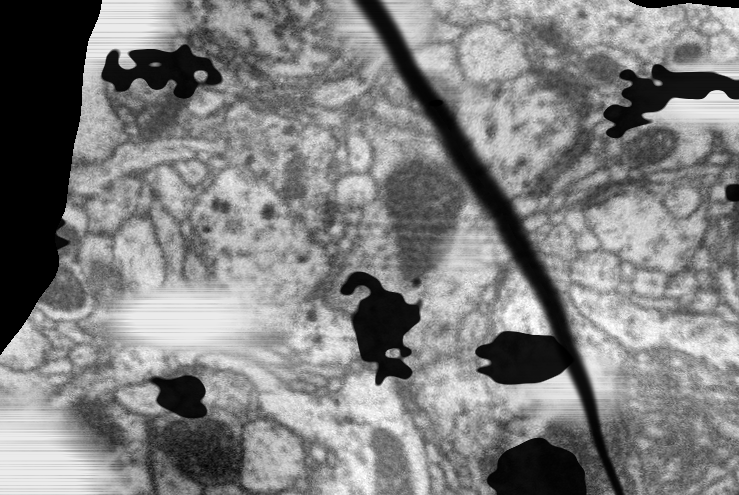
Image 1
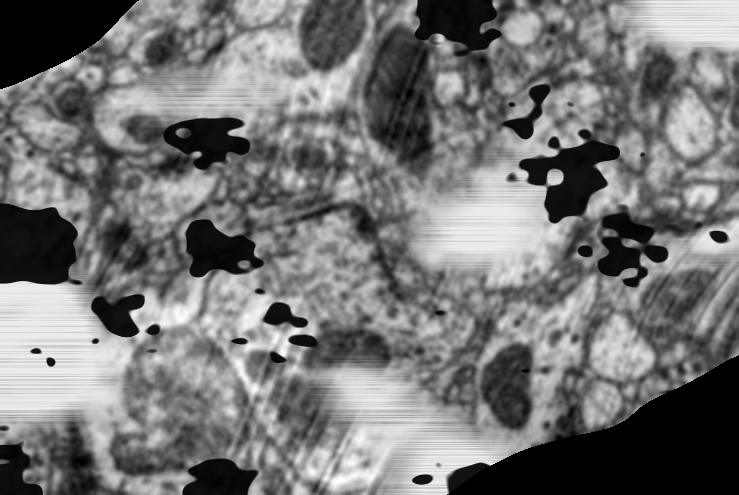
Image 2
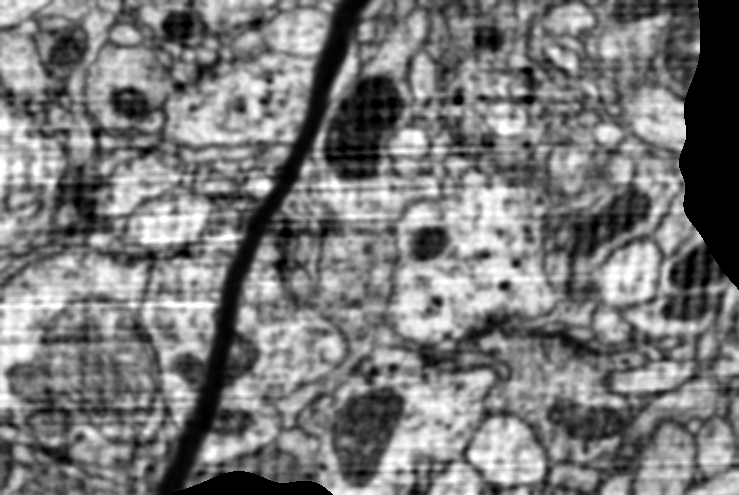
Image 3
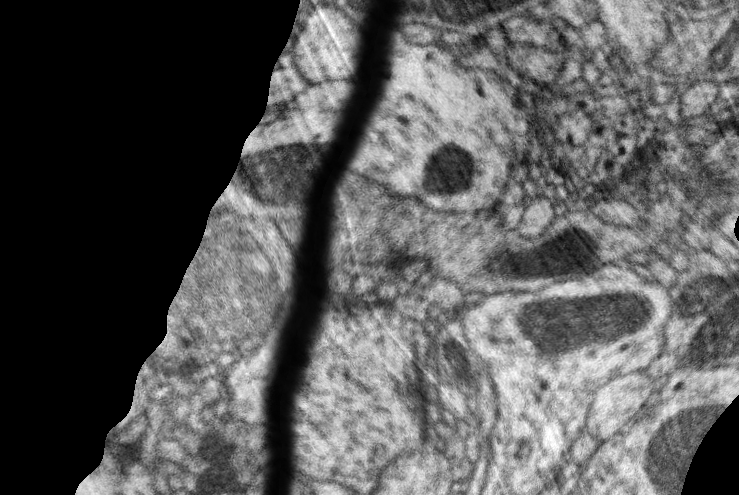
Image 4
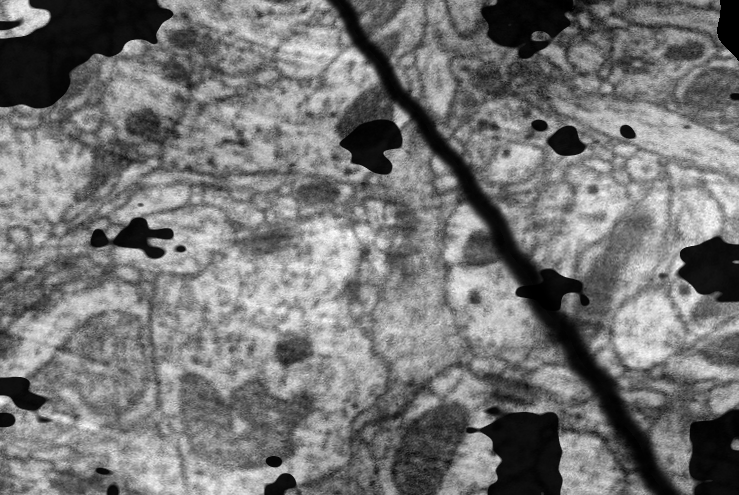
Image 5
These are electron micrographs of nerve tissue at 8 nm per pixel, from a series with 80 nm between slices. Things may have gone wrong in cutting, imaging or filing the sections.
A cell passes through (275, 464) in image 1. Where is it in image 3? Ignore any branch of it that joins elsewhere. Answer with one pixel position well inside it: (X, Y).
(505, 451)

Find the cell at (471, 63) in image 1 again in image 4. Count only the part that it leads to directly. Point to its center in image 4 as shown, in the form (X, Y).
(617, 402)

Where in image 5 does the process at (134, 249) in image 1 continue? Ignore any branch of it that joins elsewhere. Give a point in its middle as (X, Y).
(648, 333)

